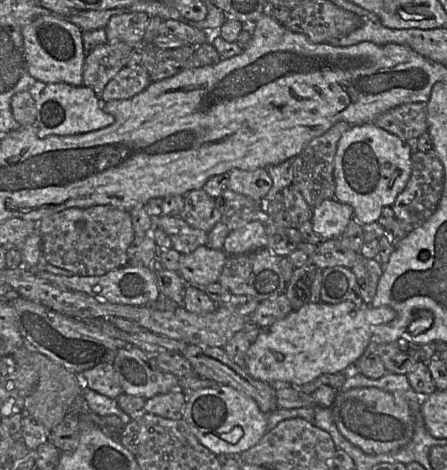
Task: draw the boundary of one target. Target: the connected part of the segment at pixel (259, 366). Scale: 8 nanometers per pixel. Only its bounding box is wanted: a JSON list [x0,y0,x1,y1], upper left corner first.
[245,301,396,386]

